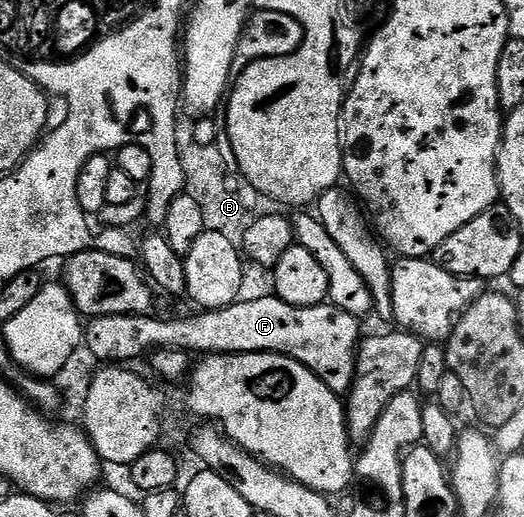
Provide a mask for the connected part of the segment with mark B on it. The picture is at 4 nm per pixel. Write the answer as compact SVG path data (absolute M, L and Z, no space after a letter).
M192 142L187 146L181 152L181 170L187 176L190 195L195 196L197 202L201 202L201 210L205 214L205 229L220 232L225 234L225 238L239 242L242 241L245 230L249 230L249 226L253 226L257 218L280 215L281 205L273 198L258 192L243 177L234 156L222 156L214 147L202 148Z

